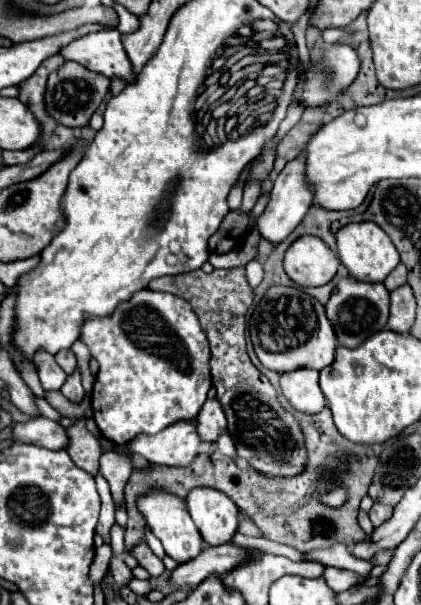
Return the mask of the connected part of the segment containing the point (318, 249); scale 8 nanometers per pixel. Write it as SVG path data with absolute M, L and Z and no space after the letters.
M315 236L297 238L285 254L285 272L299 286L323 286L339 268L339 258Z

